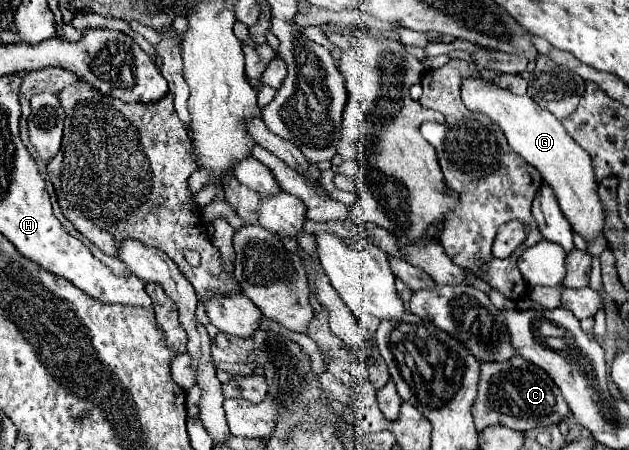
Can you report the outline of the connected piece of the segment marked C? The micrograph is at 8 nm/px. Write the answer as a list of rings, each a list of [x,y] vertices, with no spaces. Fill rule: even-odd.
[[[515,355],[505,363],[481,363],[477,399],[471,411],[477,431],[483,431],[491,425],[505,425],[513,427],[515,431],[529,431],[535,427],[559,423],[569,415],[569,407],[553,379],[549,379],[549,375],[541,367],[529,363],[521,355]]]

